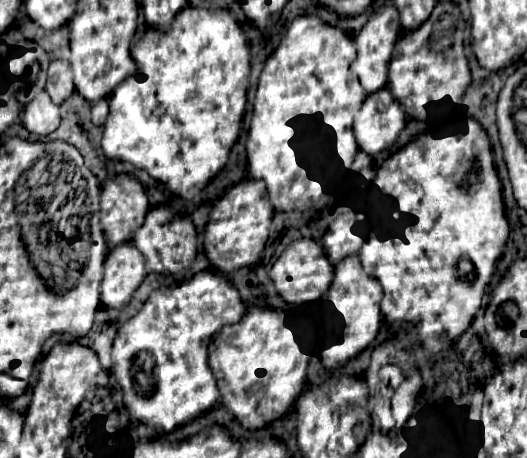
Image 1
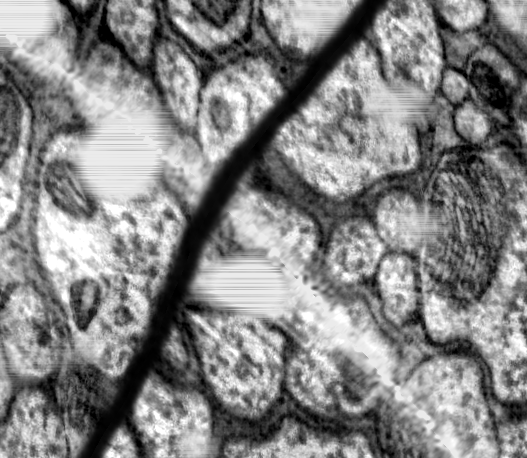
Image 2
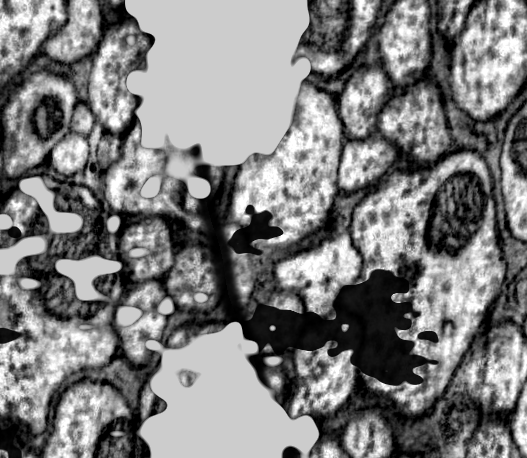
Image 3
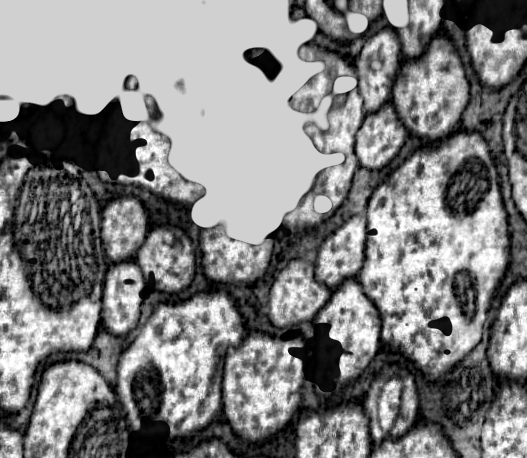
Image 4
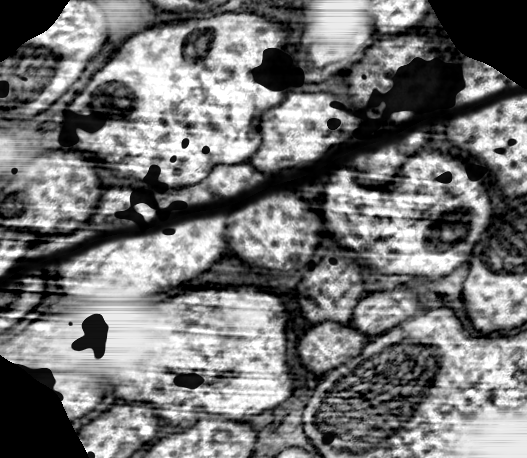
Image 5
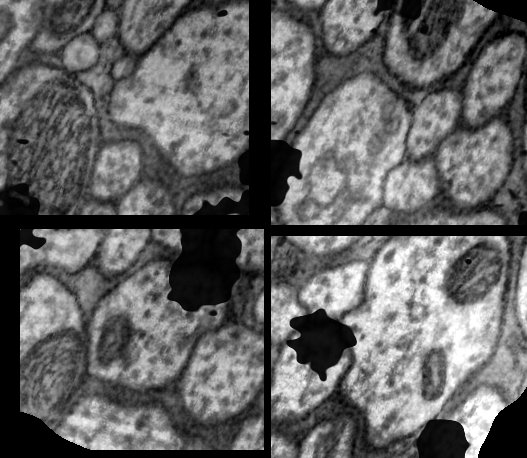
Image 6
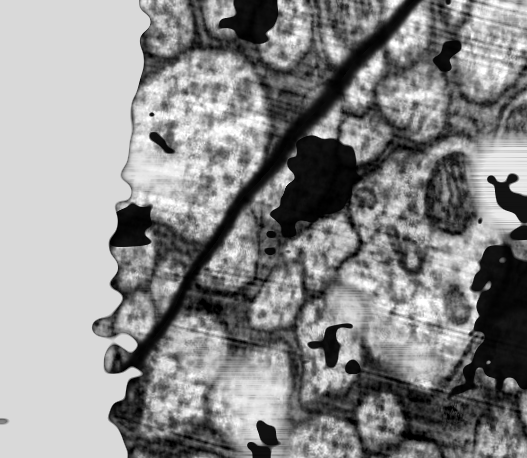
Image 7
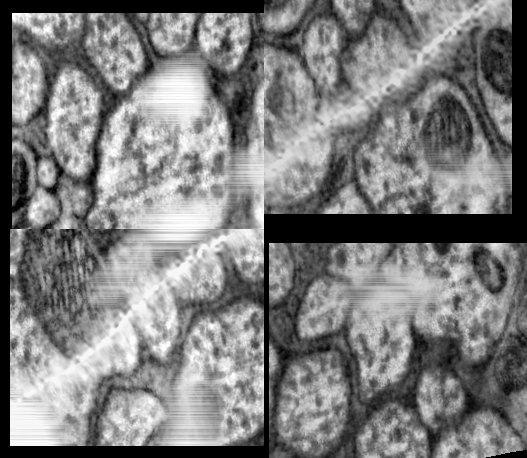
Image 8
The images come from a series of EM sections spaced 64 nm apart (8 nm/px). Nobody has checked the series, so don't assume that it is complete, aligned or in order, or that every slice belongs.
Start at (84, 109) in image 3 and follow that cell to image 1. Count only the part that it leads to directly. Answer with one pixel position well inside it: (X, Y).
(60, 85)

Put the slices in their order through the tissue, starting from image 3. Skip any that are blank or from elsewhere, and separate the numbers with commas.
3, 7, 8, 6, 4, 2, 5, 1

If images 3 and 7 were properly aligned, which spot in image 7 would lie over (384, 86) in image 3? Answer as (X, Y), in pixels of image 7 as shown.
(383, 69)

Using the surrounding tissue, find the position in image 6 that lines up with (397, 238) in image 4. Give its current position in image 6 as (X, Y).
(392, 292)

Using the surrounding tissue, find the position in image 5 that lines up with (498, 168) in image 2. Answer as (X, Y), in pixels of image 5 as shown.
(350, 456)

